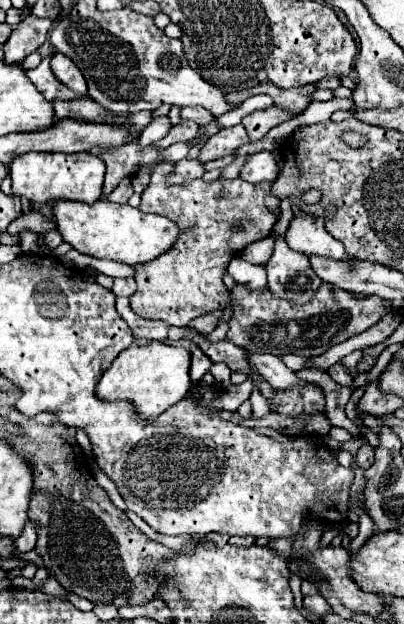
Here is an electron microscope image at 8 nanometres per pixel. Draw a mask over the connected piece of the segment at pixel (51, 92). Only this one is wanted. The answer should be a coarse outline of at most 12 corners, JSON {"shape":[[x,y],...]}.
{"shape":[[50,57],[26,77],[48,99],[78,97],[50,67]]}

